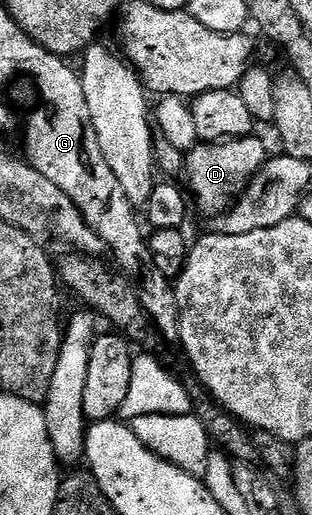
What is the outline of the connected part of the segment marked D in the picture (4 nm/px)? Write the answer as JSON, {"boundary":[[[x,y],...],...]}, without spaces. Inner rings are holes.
{"boundary":[[[258,135],[227,139],[224,140],[222,143],[200,143],[196,145],[194,149],[190,150],[190,152],[188,152],[185,157],[185,178],[187,177],[187,185],[188,185],[188,186],[186,185],[186,188],[189,190],[189,193],[190,193],[189,188],[191,188],[192,194],[190,193],[190,196],[193,198],[193,201],[194,201],[193,196],[195,196],[195,201],[197,204],[199,204],[200,211],[203,212],[204,215],[208,217],[208,219],[221,217],[223,216],[224,213],[227,212],[228,209],[231,208],[232,205],[235,204],[236,201],[239,200],[240,197],[243,196],[243,193],[245,192],[245,190],[247,190],[247,185],[249,184],[249,182],[251,182],[254,179],[254,177],[257,174],[259,174],[259,168],[263,166],[263,164],[265,164],[265,162],[268,159],[269,159],[269,152],[267,153],[267,145],[265,142],[262,141],[261,138],[258,137]]]}

